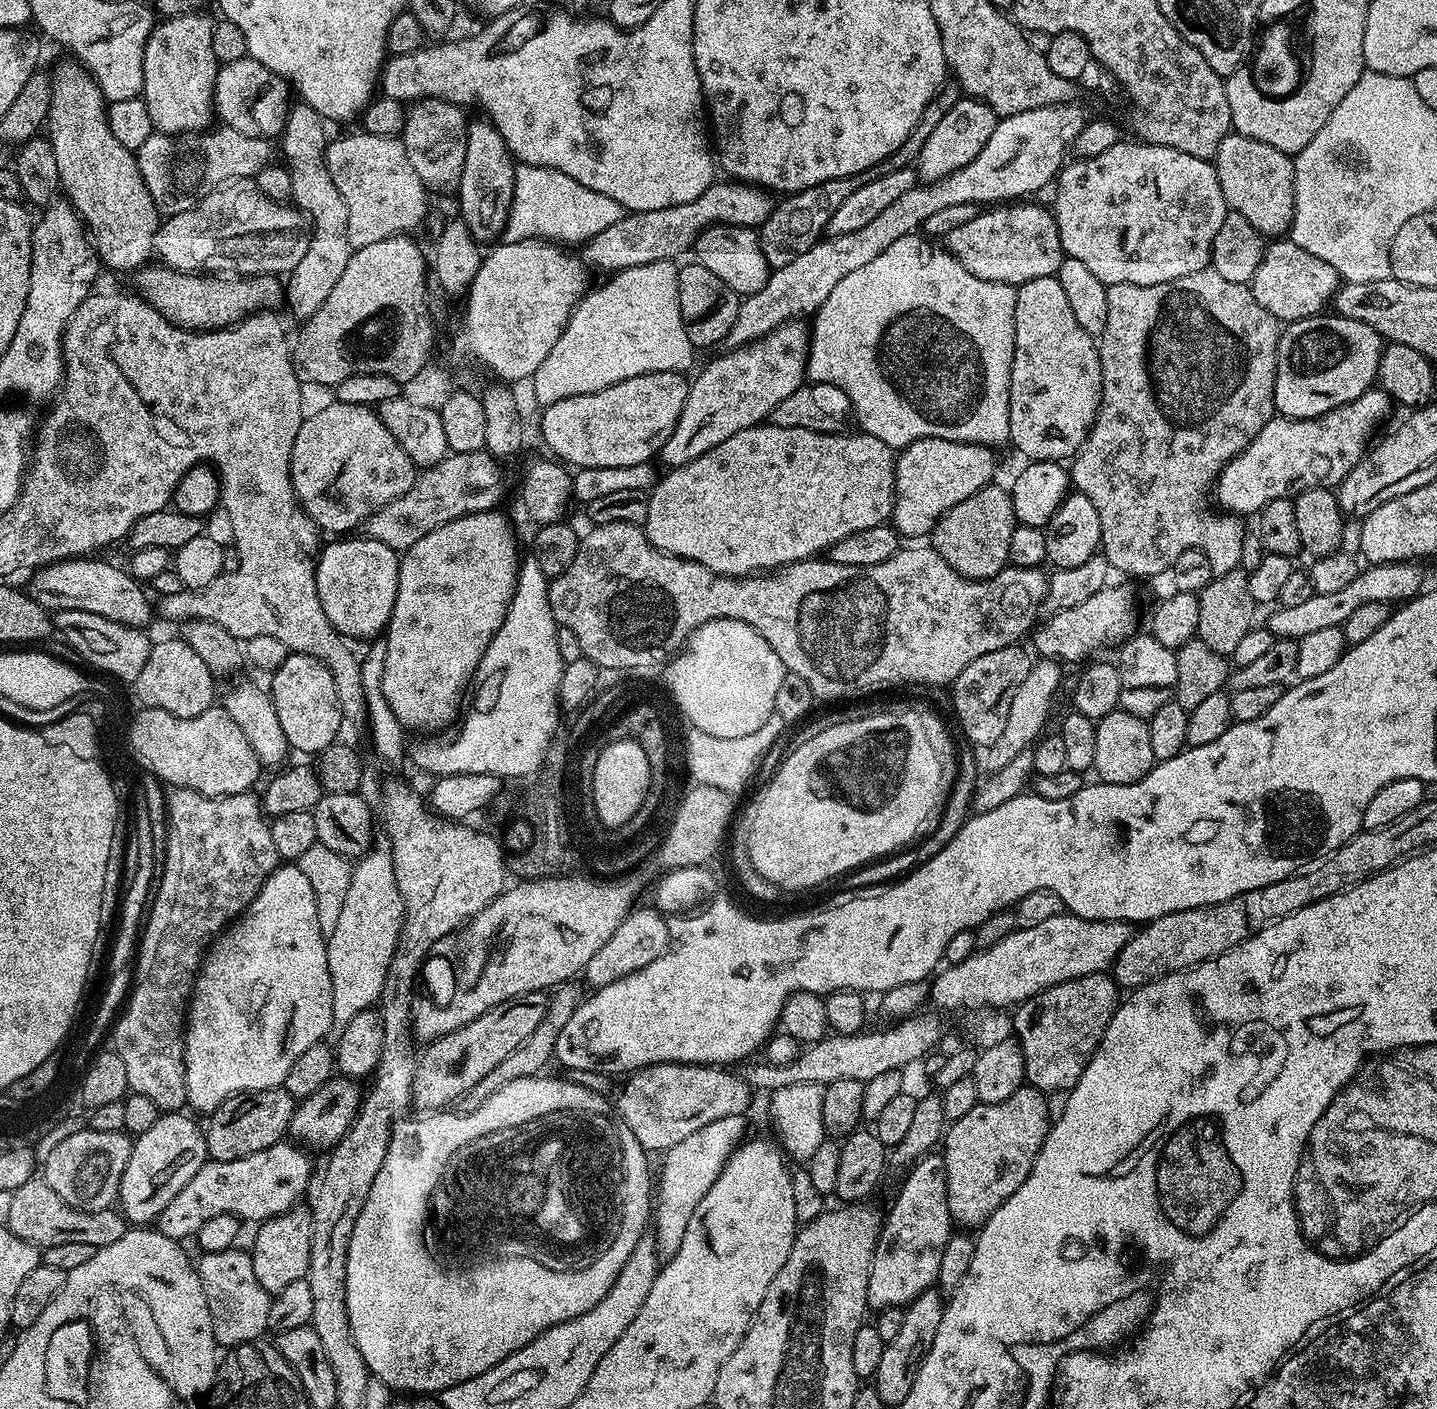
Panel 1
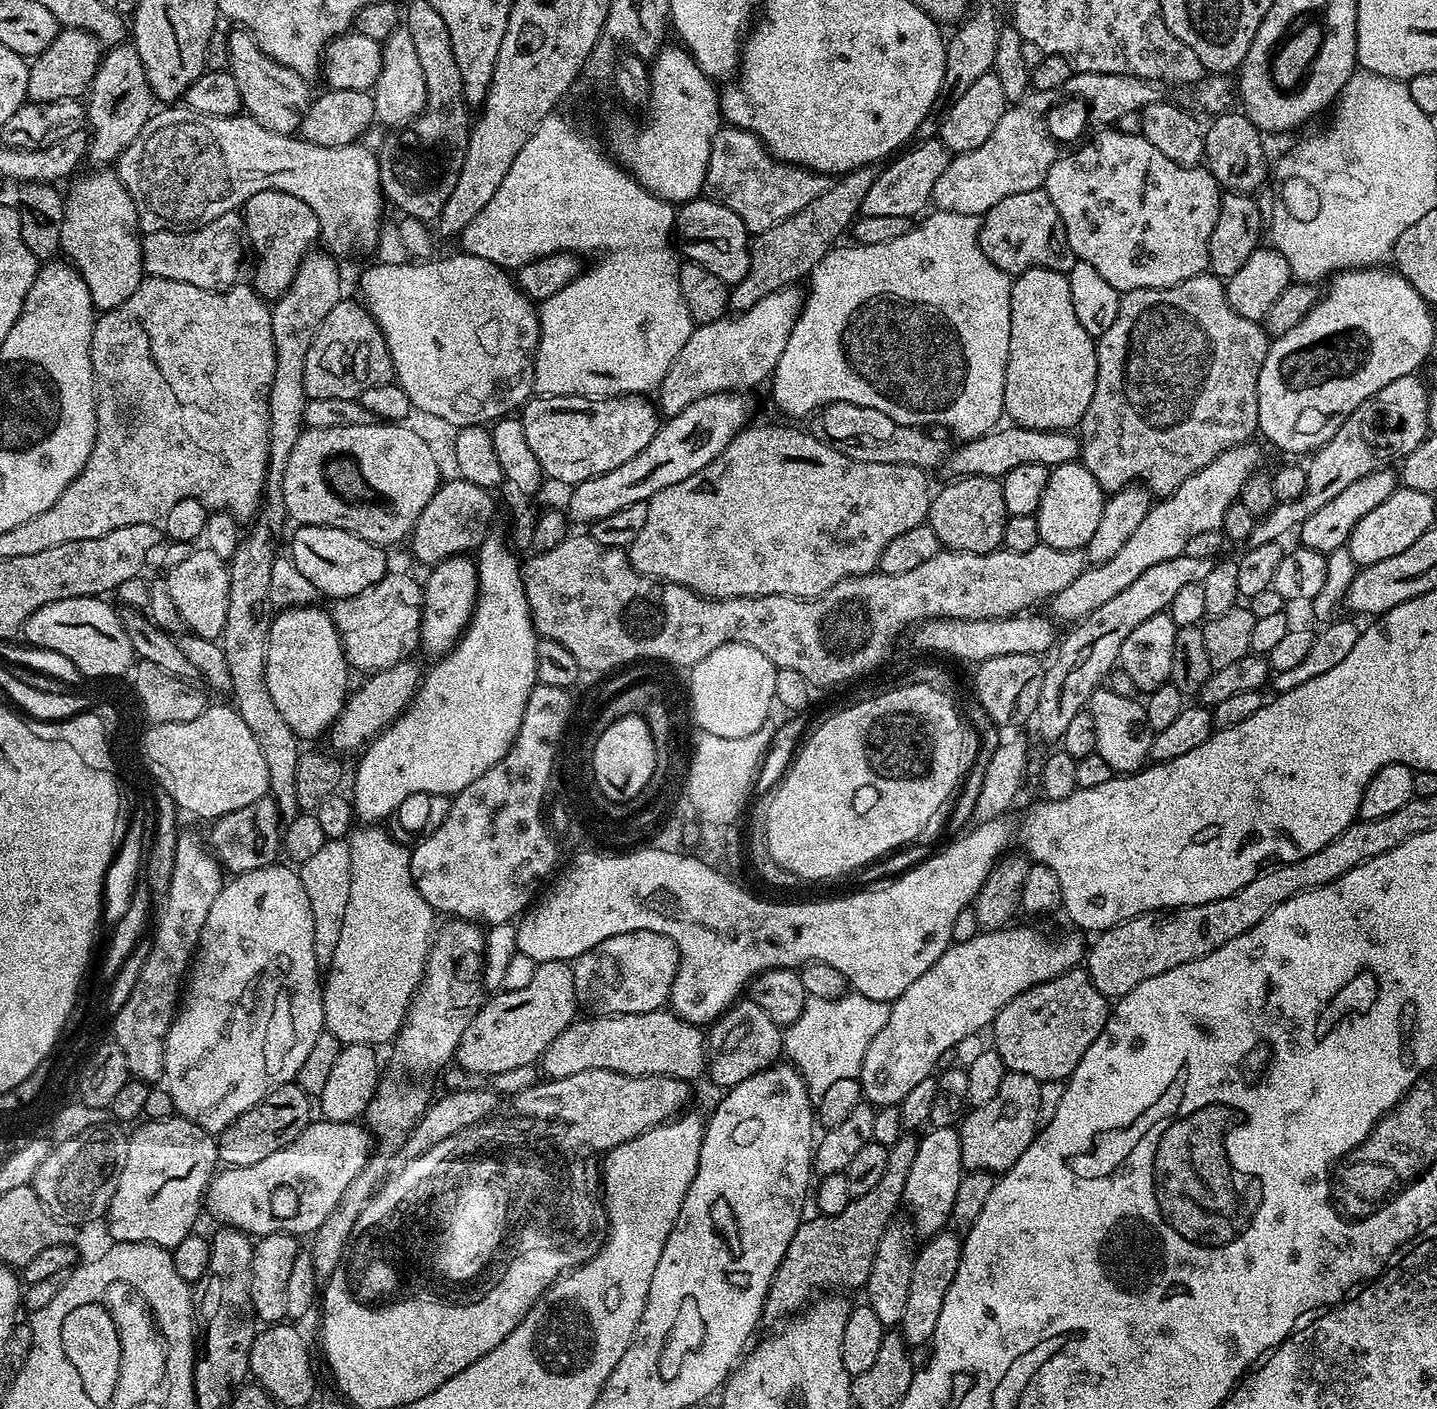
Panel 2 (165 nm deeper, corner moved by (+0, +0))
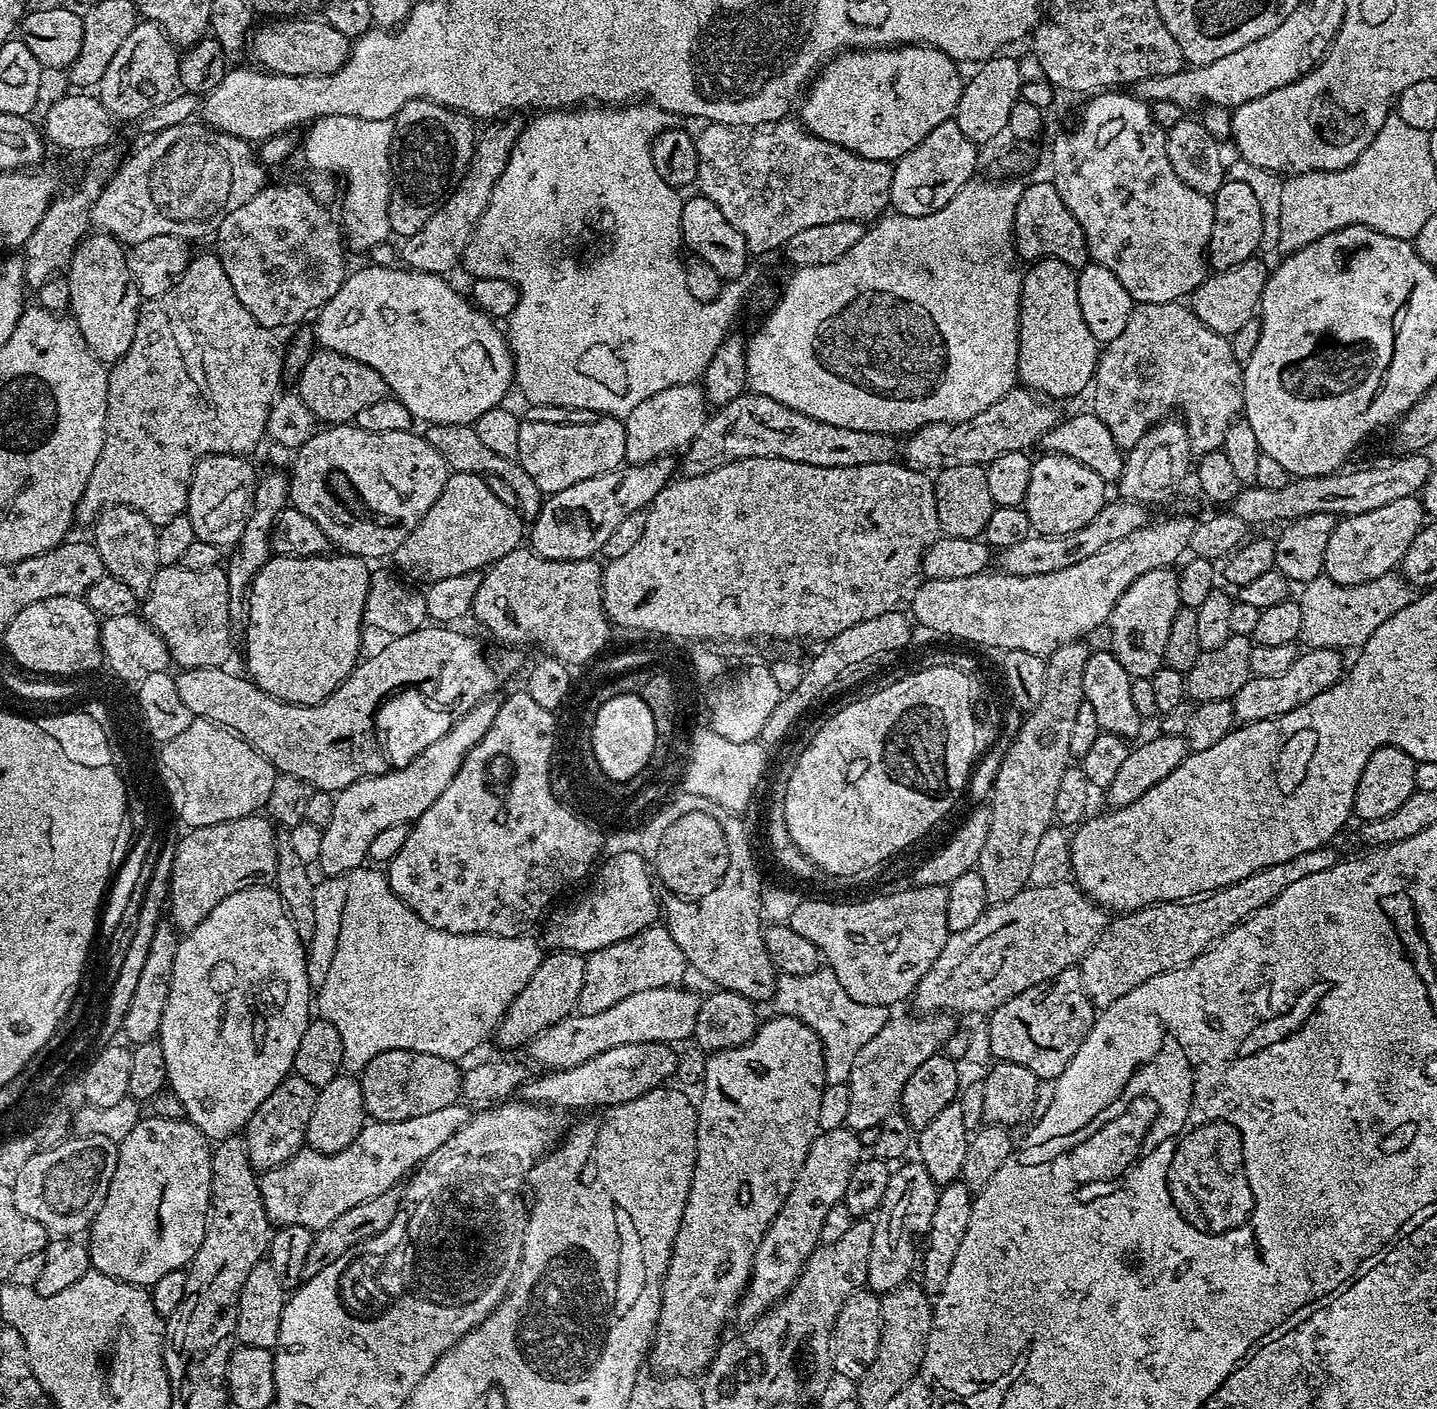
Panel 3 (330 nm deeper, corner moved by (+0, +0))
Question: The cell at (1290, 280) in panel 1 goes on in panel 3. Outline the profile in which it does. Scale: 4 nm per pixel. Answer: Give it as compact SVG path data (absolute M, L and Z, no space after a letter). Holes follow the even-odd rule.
M1253 258L1246 262L1238 262L1238 266L1230 266L1225 272L1213 271L1211 274L1205 275L1204 281L1196 287L1190 297L1190 307L1193 314L1202 322L1206 322L1206 326L1210 326L1210 330L1229 338L1235 337L1235 332L1242 331L1251 320L1253 323L1260 307L1262 290L1268 281L1269 271L1269 265L1264 265L1260 258Z

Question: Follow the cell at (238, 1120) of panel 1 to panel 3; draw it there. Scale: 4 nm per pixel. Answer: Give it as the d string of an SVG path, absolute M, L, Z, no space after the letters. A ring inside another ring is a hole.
M289 1074L276 1087L274 1094L270 1094L270 1098L266 1098L262 1106L258 1106L256 1113L248 1120L246 1129L248 1153L253 1168L277 1168L279 1164L285 1164L287 1160L294 1158L294 1154L298 1154L305 1147L317 1091L310 1082L306 1082L306 1078Z

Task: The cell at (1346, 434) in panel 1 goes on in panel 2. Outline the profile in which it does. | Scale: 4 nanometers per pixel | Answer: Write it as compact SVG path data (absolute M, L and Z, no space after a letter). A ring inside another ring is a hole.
M1253 443L1236 445L1202 466L1202 470L1198 470L1190 478L1186 478L1186 482L1182 482L1182 486L1178 486L1170 495L1157 499L1146 518L1142 518L1138 530L1134 530L1134 534L1126 538L1122 550L1118 550L1118 554L1114 554L1110 562L1085 567L1084 572L1078 574L1078 578L1074 578L1070 586L1066 586L1066 590L1052 597L1051 615L1057 621L1083 620L1094 610L1098 610L1098 606L1103 606L1121 590L1126 590L1126 586L1131 586L1141 574L1146 574L1150 566L1158 566L1158 562L1170 562L1170 558L1183 556L1186 542L1190 542L1190 538L1206 530L1222 529L1222 518L1226 510L1230 510L1230 506L1239 501L1242 486L1246 486L1246 478L1257 471L1261 465L1259 462L1260 452Z

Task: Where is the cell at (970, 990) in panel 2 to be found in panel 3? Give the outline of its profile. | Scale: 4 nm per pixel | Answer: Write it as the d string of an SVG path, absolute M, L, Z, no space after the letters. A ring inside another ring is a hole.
M915 1014L916 1016L896 1016L889 1015L886 1026L858 1050L858 1058L854 1058L854 1070L850 1070L848 1079L848 1089L850 1090L850 1114L848 1115L847 1127L853 1132L860 1133L862 1130L869 1129L870 1126L880 1126L885 1118L892 1112L897 1111L900 1095L910 1082L910 1074L926 1062L926 1058L937 1055L943 1049L944 1043L948 1040L948 1035L954 1031L953 1017L948 1014Z

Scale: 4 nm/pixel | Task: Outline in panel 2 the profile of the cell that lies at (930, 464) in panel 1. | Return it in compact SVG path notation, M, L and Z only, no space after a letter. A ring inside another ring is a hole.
M1015 426L1007 427L990 431L976 440L965 440L956 446L960 448L953 447L946 461L949 477L994 476L1003 478L1007 472L1014 470L1014 466L1037 464L1051 470L1057 468L1059 464L1071 464L1079 457L1080 441L1071 431L1047 432Z

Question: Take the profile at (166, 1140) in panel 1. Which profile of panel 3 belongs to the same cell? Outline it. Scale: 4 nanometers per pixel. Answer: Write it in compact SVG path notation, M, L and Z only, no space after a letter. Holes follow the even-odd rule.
M155 1114L145 1115L126 1134L126 1138L119 1141L120 1157L118 1158L118 1170L114 1170L114 1182L110 1182L110 1190L106 1194L106 1202L102 1202L102 1210L94 1218L87 1237L88 1253L92 1259L92 1268L97 1272L112 1276L116 1280L125 1280L127 1284L138 1284L141 1286L153 1286L160 1278L165 1277L170 1271L187 1269L192 1259L198 1254L198 1246L202 1246L202 1238L206 1238L208 1229L208 1213L212 1211L212 1149L207 1136L198 1130L187 1118L175 1120L174 1118L162 1118Z

